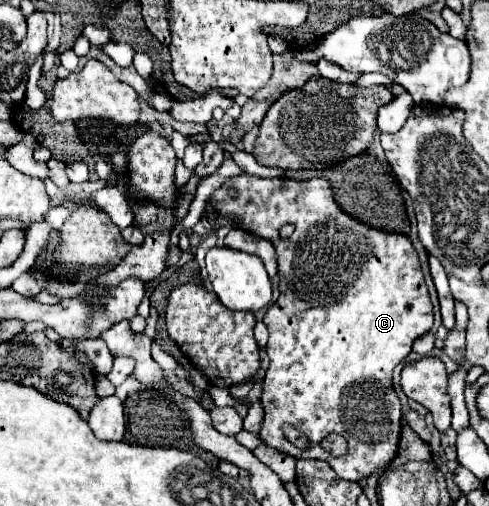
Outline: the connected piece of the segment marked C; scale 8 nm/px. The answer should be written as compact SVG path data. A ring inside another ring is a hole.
M242 173L226 179L222 187L210 195L206 211L226 215L232 219L234 227L246 229L262 239L270 239L278 257L280 297L262 319L270 331L266 345L270 367L266 371L260 397L266 411L260 439L294 459L326 461L338 477L346 481L358 481L360 477L370 477L378 469L388 467L398 451L402 417L402 405L392 387L392 371L410 355L412 343L434 325L428 287L410 237L362 225L348 213L342 213L334 201L332 185L324 177L294 181L286 177L262 179ZM232 187L238 189L238 199L228 195L228 189ZM286 223L294 223L296 231L288 239L282 239L278 229ZM282 423L296 425L300 433L308 435L312 447L294 447L284 437ZM330 433L338 433L346 439L346 455L334 457L320 447L320 441Z

